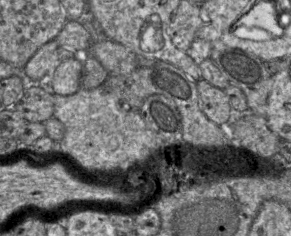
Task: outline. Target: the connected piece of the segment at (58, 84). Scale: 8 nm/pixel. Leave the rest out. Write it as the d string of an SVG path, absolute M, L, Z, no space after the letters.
M77 51L75 57L60 62L53 71L52 88L56 94L69 96L75 94L81 88L81 77L83 75L83 53L88 51Z

